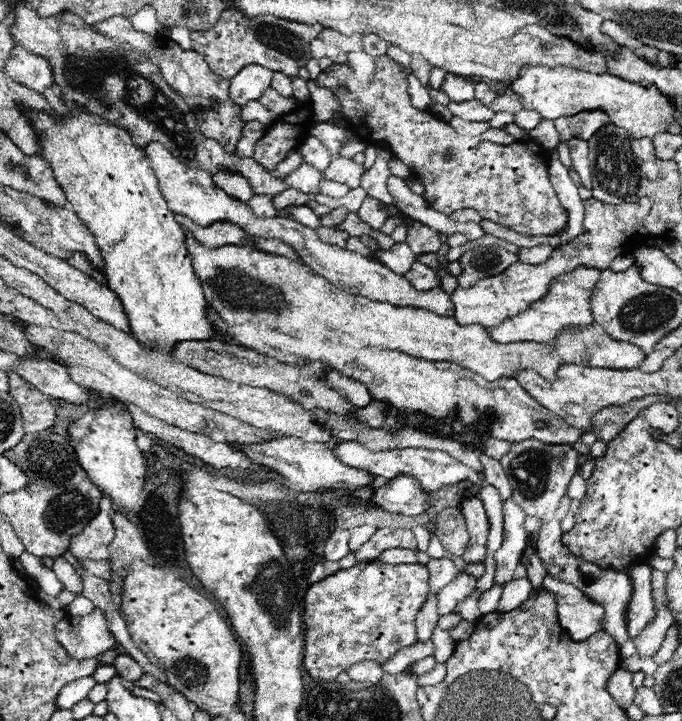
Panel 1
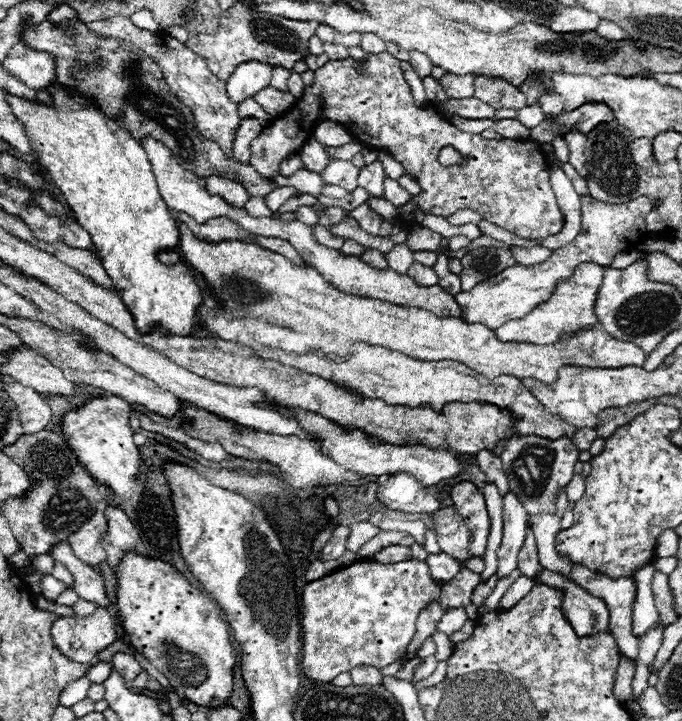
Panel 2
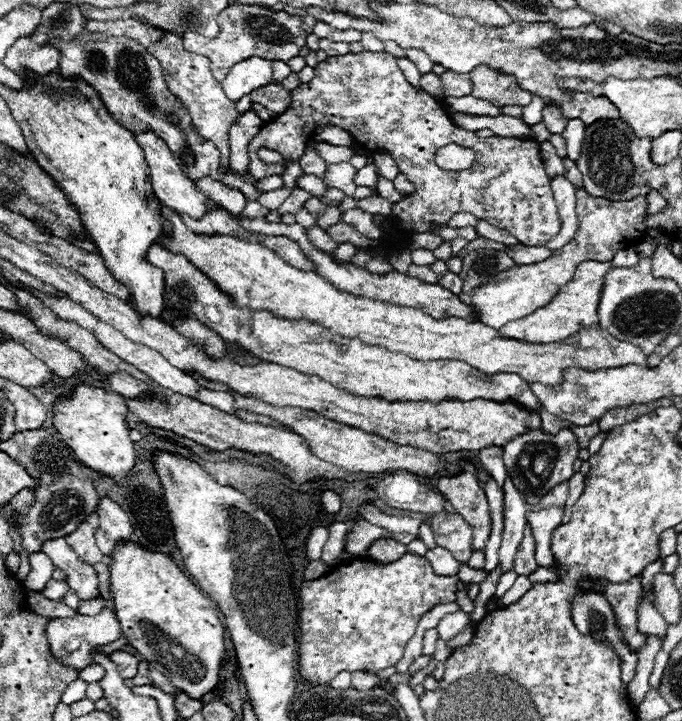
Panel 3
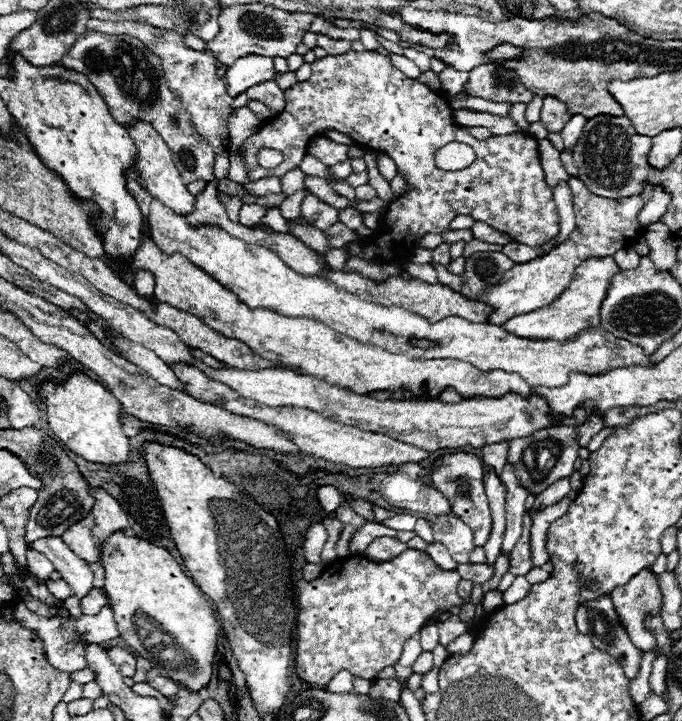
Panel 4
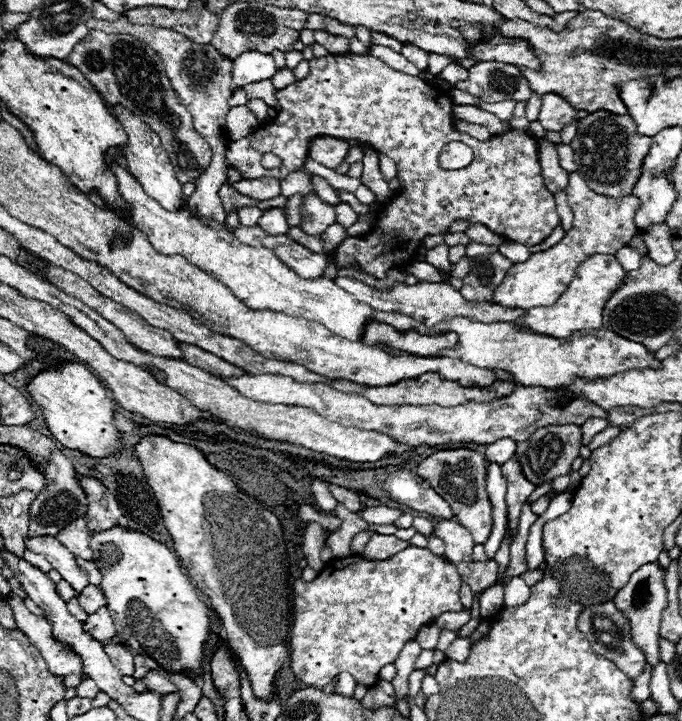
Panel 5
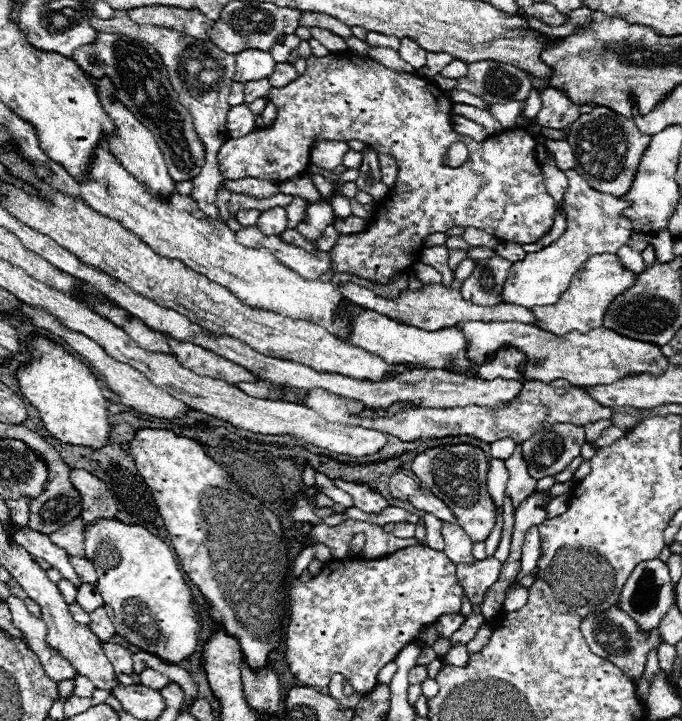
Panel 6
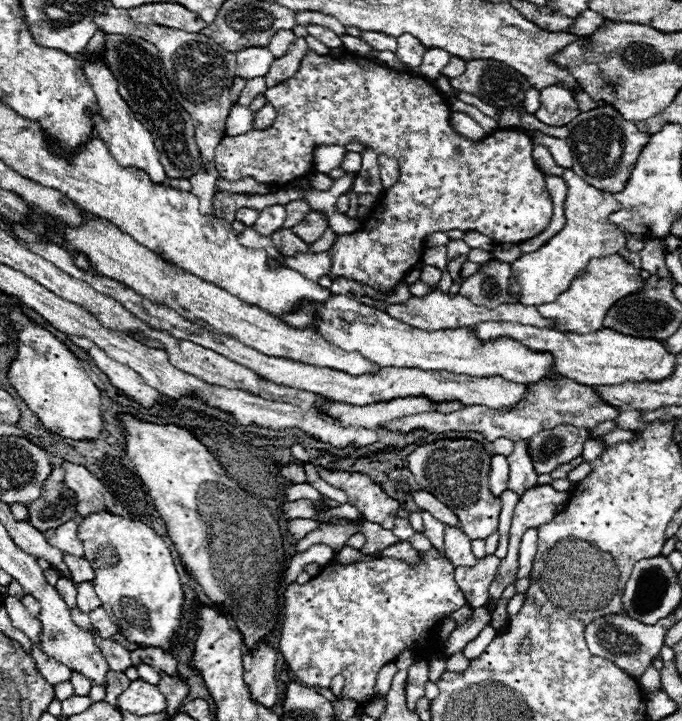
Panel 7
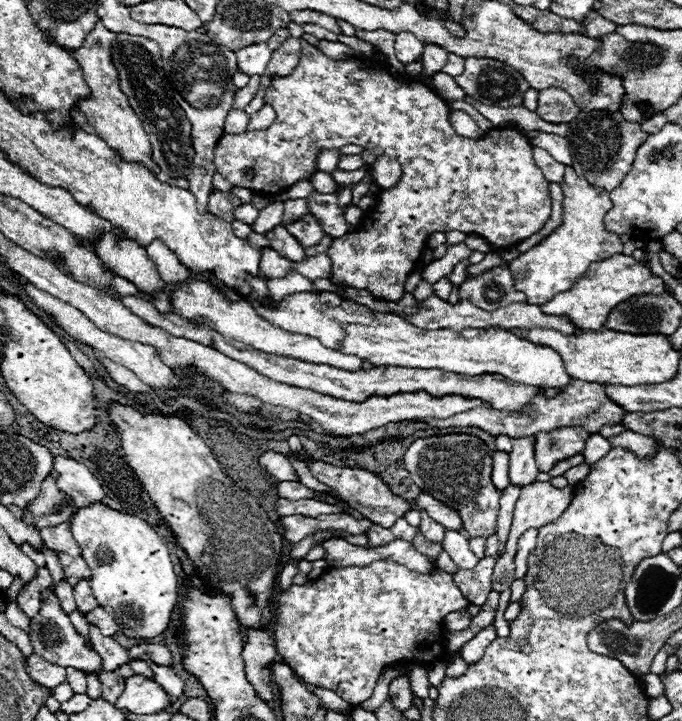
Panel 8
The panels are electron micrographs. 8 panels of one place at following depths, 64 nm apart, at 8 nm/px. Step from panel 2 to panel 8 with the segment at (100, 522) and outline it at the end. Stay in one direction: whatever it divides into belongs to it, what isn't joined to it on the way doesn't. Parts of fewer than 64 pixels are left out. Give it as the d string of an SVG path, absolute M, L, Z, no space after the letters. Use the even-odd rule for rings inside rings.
M62 522L60 526L50 526L40 530L40 538L44 538L44 544L54 552L66 552L70 556L80 554L80 546L70 534L70 522Z

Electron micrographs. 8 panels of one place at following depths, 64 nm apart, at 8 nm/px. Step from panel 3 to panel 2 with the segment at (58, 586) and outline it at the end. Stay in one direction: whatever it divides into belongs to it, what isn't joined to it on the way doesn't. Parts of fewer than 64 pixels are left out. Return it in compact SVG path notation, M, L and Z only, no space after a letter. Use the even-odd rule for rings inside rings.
M48 574L48 576L42 578L42 596L44 598L56 600L64 590L66 590L66 586L60 580L56 580L52 574Z

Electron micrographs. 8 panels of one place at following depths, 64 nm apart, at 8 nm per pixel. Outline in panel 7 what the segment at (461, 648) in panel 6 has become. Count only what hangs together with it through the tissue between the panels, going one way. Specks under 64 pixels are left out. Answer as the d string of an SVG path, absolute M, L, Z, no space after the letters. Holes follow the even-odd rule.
M458 652L458 654L448 656L448 660L446 660L446 670L448 670L448 672L464 672L464 670L468 668L468 664L470 664L470 662L464 658L464 654Z

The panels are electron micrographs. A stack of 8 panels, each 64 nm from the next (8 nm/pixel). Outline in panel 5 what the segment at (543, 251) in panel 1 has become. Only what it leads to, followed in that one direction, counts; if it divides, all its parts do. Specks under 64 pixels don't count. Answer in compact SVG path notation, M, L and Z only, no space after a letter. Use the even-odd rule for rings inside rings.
M504 242L502 246L498 246L498 252L502 256L506 256L510 262L524 262L528 256L530 256L530 250L522 244L516 244L516 242Z

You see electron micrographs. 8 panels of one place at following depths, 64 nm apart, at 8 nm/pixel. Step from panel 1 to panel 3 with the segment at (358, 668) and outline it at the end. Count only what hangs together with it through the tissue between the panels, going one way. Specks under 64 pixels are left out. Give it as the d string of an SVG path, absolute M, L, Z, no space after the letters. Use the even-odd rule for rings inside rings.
M368 672L352 674L352 688L356 688L356 690L372 690L378 682L380 682L380 678L376 674L368 674Z

